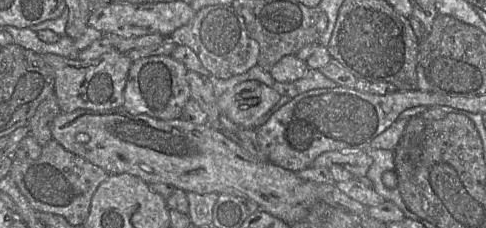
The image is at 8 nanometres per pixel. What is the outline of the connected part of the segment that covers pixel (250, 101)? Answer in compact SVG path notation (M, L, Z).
M258 80L242 82L225 91L216 103L223 115L245 129L255 129L257 120L280 100L281 95Z

